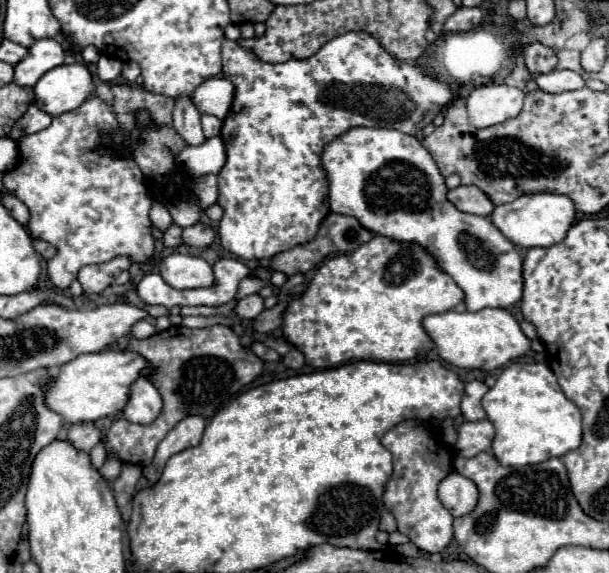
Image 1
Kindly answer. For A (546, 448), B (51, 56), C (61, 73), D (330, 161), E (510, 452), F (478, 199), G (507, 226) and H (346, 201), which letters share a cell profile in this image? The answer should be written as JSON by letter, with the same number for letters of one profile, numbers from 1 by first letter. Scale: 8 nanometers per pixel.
{"A":1,"B":2,"C":3,"D":4,"E":1,"F":5,"G":6,"H":4}

